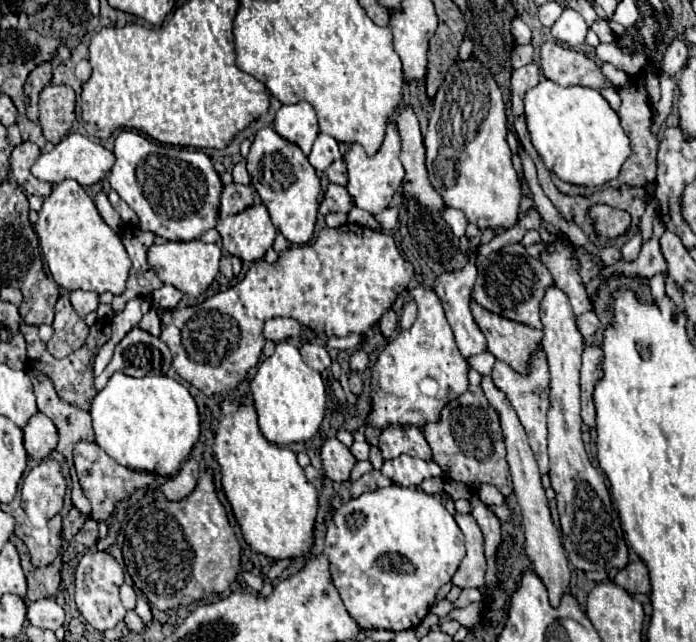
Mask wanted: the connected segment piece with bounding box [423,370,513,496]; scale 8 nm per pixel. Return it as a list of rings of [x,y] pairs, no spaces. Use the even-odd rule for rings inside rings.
[[[469,370],[467,378],[469,378],[469,388],[441,410],[441,416],[435,424],[423,426],[423,436],[433,450],[433,462],[439,464],[447,480],[463,482],[471,490],[479,490],[481,484],[491,484],[499,488],[503,496],[509,496],[513,492],[513,482],[505,460],[505,444],[501,436],[499,416],[479,388],[481,384],[479,372]],[[445,428],[453,438],[459,438],[455,448],[445,448]]]

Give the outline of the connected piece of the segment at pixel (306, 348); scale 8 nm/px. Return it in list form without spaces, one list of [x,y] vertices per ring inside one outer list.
[[[303,344],[301,346],[301,356],[307,362],[307,366],[313,368],[315,372],[325,372],[331,366],[331,358],[329,358],[329,354],[327,354],[327,350],[323,346]]]

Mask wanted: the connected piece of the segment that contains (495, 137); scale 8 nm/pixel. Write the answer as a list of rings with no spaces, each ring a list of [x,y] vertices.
[[[475,58],[465,62],[457,60],[433,100],[425,136],[427,170],[445,206],[461,210],[467,222],[479,230],[509,230],[519,218],[521,182],[511,164],[511,150],[505,136],[505,104],[489,68]]]

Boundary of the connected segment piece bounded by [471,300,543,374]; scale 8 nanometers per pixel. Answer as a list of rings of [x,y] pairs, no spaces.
[[[475,300],[471,304],[471,312],[477,326],[487,338],[489,352],[497,360],[507,362],[515,372],[527,374],[531,356],[541,348],[541,330],[527,328],[525,324],[513,320],[503,320],[501,316],[479,308]]]

